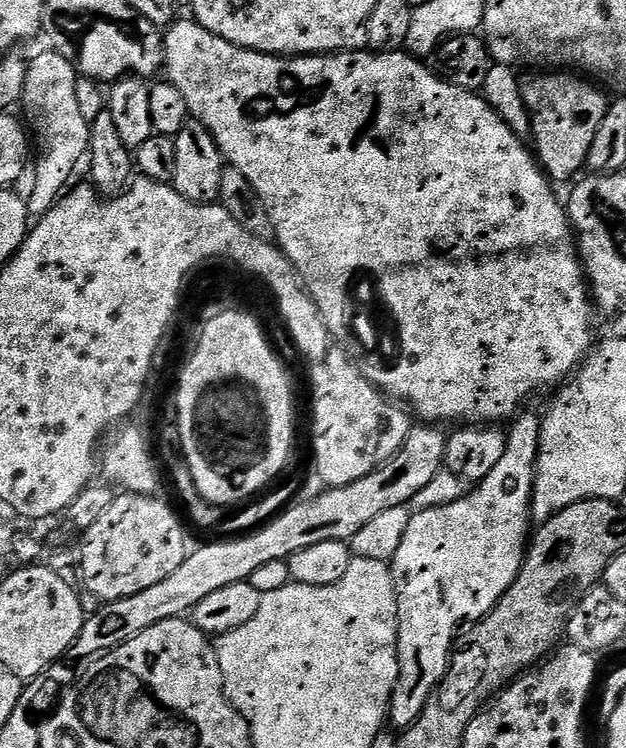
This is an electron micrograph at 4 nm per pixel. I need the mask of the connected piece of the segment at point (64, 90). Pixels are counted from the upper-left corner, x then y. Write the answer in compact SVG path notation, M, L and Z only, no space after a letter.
M54 50L47 51L41 56L31 57L22 101L22 109L28 115L27 123L30 125L35 147L36 144L40 147L40 157L37 160L35 157L34 160L36 177L32 180L32 193L27 193L26 196L29 213L36 218L45 216L56 205L62 193L69 187L68 179L75 174L80 159L88 156L90 127L86 118L82 118L78 111L78 98L74 98L74 86L78 79L76 68Z

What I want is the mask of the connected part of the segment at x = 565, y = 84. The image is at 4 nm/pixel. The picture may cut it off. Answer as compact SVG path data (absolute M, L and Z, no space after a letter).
M564 70L525 72L520 76L520 89L532 123L534 155L549 181L571 181L585 171L594 134L598 134L598 126L602 126L602 118L608 113L609 97L604 97L591 79Z

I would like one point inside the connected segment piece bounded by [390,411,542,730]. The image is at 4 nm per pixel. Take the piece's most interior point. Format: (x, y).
(454, 562)

